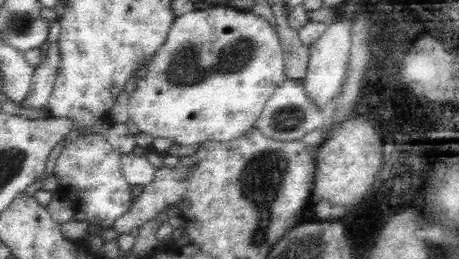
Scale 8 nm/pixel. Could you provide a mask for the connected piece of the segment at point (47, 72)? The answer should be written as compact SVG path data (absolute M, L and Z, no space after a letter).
M47 42L47 51L43 62L38 65L31 79L31 88L27 96L19 103L28 109L46 109L56 79L59 62L59 45Z

